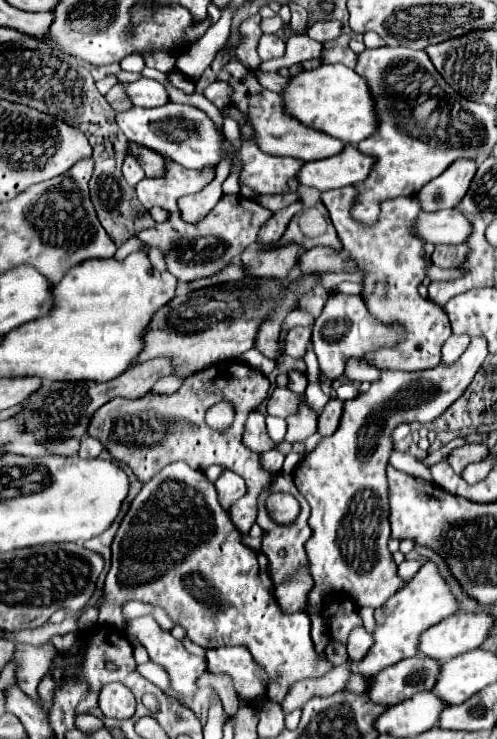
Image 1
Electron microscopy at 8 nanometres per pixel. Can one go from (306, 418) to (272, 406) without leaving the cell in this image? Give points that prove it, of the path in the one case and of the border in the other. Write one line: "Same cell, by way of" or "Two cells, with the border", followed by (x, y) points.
Two cells, with the border (285, 420), (289, 415), (292, 415), (293, 413), (297, 412), (298, 404), (301, 402), (301, 399), (303, 397)

